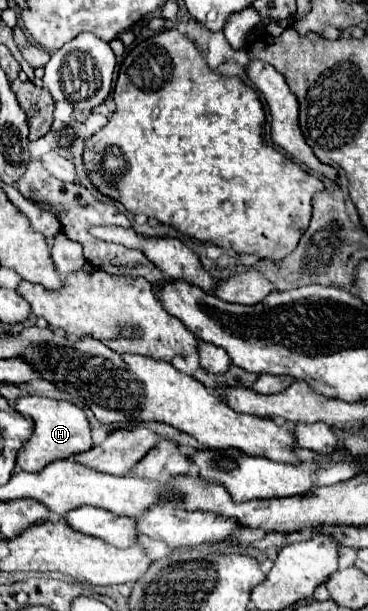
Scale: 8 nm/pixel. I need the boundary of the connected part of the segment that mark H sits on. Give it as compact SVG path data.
M24 395L24 397L20 397L16 401L16 411L20 411L20 413L24 413L24 415L34 419L34 433L20 447L18 459L16 459L16 463L24 471L40 471L52 461L72 457L76 453L88 451L92 447L88 417L74 403L56 401L56 399L48 399L48 397L40 397L40 395Z

